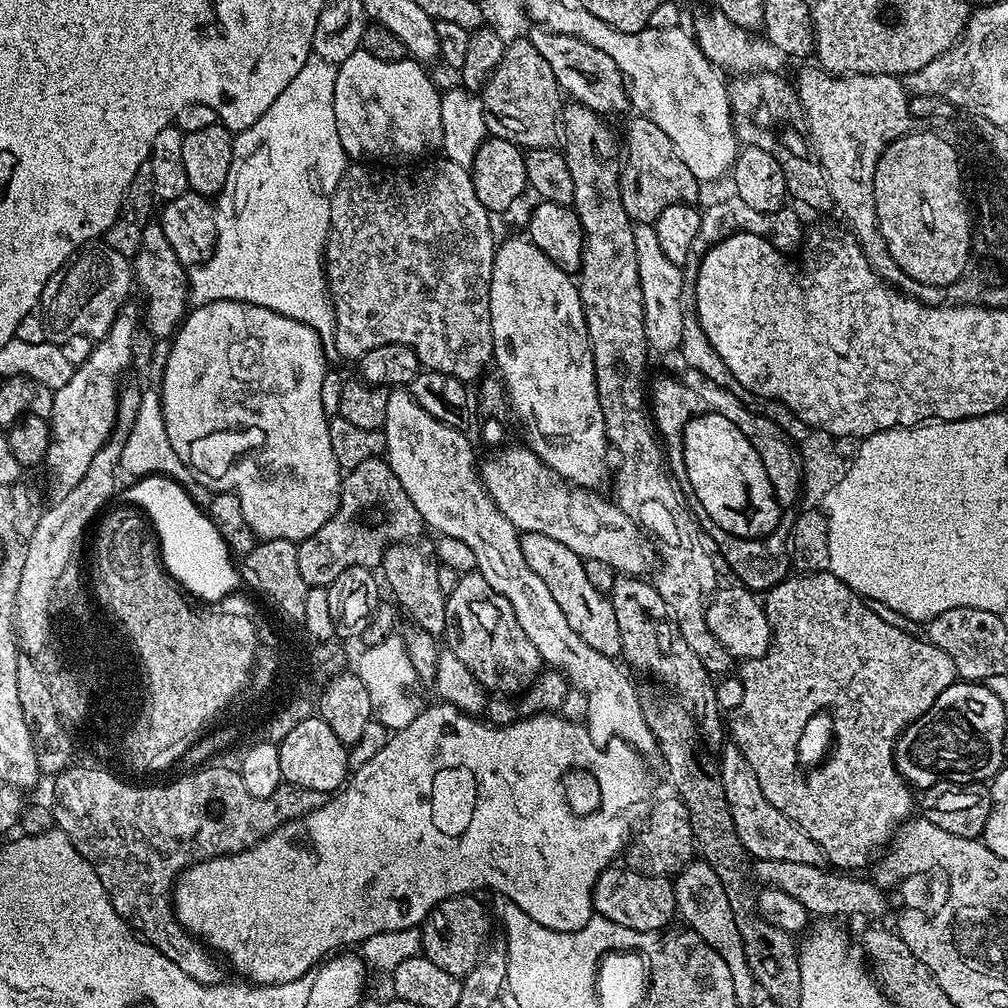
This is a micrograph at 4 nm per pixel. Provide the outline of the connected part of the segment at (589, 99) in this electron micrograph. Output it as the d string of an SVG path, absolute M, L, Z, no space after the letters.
M534 26L529 29L528 39L546 58L550 70L554 70L554 78L560 83L561 89L568 92L573 101L584 104L590 110L601 114L608 112L620 112L629 107L629 90L622 70L618 68L613 58L610 58L605 51L590 46L588 42L580 40L570 34L554 33L549 28Z

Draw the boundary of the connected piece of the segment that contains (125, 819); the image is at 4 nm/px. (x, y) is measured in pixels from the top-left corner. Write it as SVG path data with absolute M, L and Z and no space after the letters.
M73 766L55 777L56 804L51 805L55 827L65 832L70 842L74 842L80 851L80 856L86 858L90 866L94 866L94 874L98 874L114 910L118 910L121 918L144 943L152 944L162 954L166 954L170 962L175 962L199 984L221 983L225 979L225 969L221 961L206 950L199 940L189 936L188 931L176 920L170 895L176 877L191 864L201 864L204 860L229 856L252 847L288 820L296 820L307 812L321 808L329 798L329 793L306 790L287 782L280 784L278 790L270 794L270 798L254 798L254 794L247 792L235 767L212 767L203 766L191 771L187 775L189 782L186 784L178 780L170 784L152 784L149 788L139 788L136 784L123 784L114 773L107 772L104 768Z

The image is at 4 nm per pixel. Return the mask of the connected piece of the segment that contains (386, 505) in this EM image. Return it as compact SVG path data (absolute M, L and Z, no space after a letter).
M377 458L354 466L341 479L340 505L335 514L310 538L299 541L298 570L302 578L313 588L323 588L334 582L342 570L360 564L373 570L381 567L388 545L408 542L422 529L418 506L410 500L410 494L402 490L402 482L390 470L387 459Z

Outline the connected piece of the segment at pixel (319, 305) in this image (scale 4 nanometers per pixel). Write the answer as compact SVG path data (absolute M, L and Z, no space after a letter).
M315 54L309 56L307 62L298 70L298 75L290 81L290 86L274 98L274 103L254 126L245 128L235 133L232 142L232 161L230 162L230 174L226 174L226 186L215 197L216 209L216 245L212 251L212 257L203 264L193 267L188 272L188 298L193 305L209 304L219 300L237 300L243 304L264 306L266 310L274 310L278 314L286 314L286 318L294 318L306 326L310 326L320 335L324 342L325 356L336 356L336 343L332 335L336 329L336 319L332 309L332 297L328 295L328 280L324 277L324 246L328 243L328 231L330 230L330 202L342 174L350 166L348 155L342 150L342 138L338 138L338 122L334 122L334 82L336 81L337 65L318 58Z

